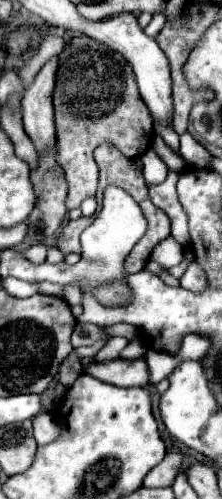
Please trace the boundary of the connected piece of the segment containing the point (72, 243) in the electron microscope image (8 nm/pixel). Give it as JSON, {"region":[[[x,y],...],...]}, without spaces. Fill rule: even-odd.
{"region":[[[84,216],[74,220],[74,222],[68,222],[62,228],[62,234],[56,238],[56,248],[62,254],[70,254],[70,252],[80,254],[80,234],[90,224],[92,224],[92,218]]]}

